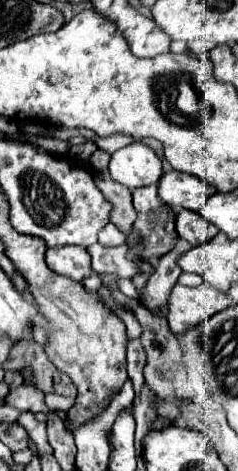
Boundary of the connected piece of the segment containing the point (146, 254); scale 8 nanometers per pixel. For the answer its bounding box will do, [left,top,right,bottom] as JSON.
[127,185,179,265]

